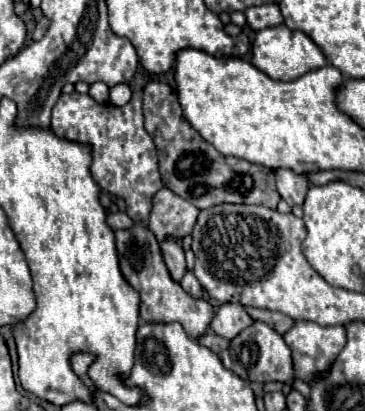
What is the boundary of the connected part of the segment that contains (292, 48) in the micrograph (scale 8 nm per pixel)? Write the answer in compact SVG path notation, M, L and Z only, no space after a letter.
M278 25L278 27L268 27L256 33L252 43L252 63L272 79L292 81L308 71L324 67L328 61L324 53L318 49L318 45L306 33L290 31L286 25Z

